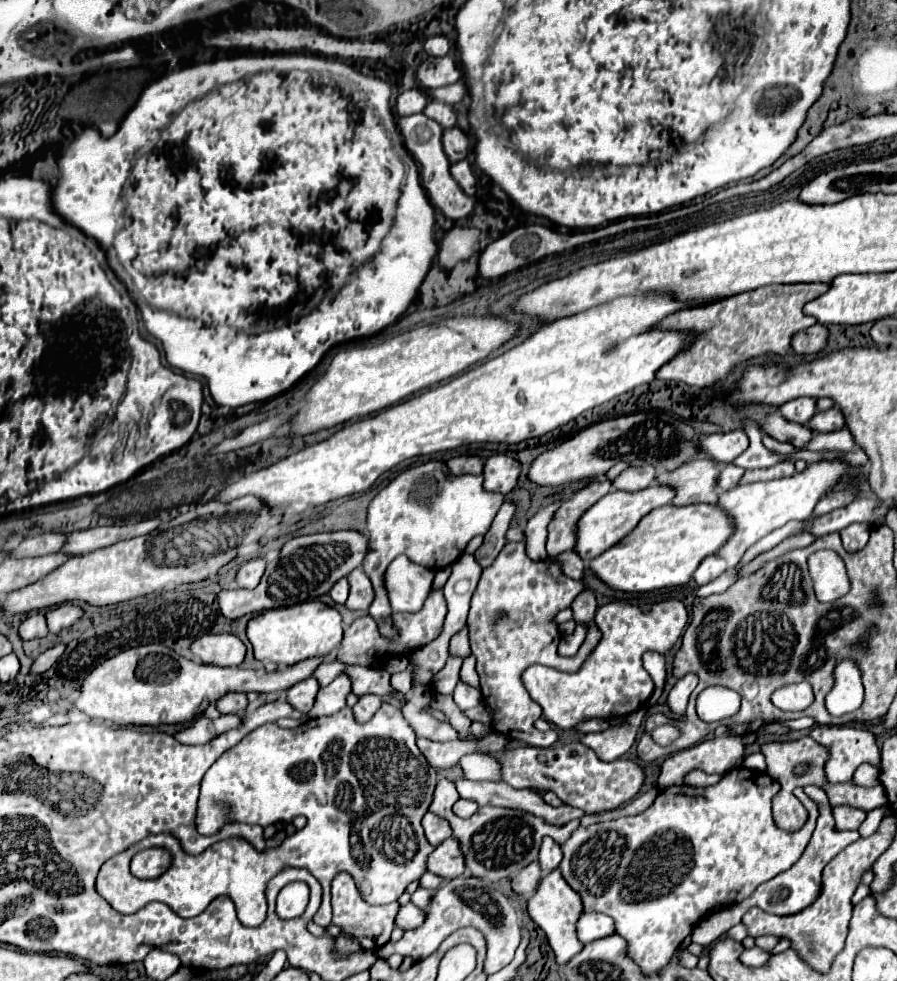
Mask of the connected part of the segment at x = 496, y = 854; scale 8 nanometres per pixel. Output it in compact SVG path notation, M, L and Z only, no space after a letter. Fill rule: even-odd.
M439 780L433 802L429 806L429 812L439 814L441 818L447 818L447 822L451 824L451 830L453 830L453 838L459 842L459 848L465 856L467 870L473 876L483 878L485 882L495 882L501 878L515 876L521 868L527 866L527 862L537 860L537 852L539 852L539 844L541 844L543 836L551 836L555 842L563 844L573 834L573 830L577 830L581 824L579 820L573 820L573 822L557 828L557 826L545 824L541 818L529 816L527 812L509 810L509 808L493 808L493 806L479 808L471 818L461 820L451 812L455 800L457 800L457 790L455 790L453 782Z

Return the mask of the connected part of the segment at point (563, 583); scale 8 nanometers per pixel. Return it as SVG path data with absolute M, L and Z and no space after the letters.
M509 542L495 562L483 570L481 586L475 590L467 618L471 652L477 658L477 674L485 702L495 714L495 732L507 738L523 740L529 746L551 746L557 740L555 730L539 732L535 720L542 716L542 708L534 702L521 684L521 672L529 664L555 666L555 670L575 672L599 642L599 632L587 632L581 650L571 658L557 654L561 640L555 616L570 607L575 596L585 588L581 582L569 578L555 558L531 560L527 558L525 542Z

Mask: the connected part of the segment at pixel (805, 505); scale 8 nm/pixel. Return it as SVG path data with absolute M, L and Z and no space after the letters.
M819 460L819 462L809 464L807 470L793 474L791 478L779 478L779 480L769 480L769 482L759 482L759 484L743 484L743 486L735 486L735 488L723 492L719 498L719 506L723 510L727 510L727 514L735 520L735 534L731 536L727 546L723 546L717 554L707 556L699 564L699 568L693 574L695 582L701 586L701 584L715 580L723 572L735 568L739 564L739 560L743 558L745 550L749 546L753 546L757 540L761 540L763 536L781 528L789 520L809 518L813 514L819 498L823 498L823 494L829 494L841 482L843 476L853 476L857 500L873 496L871 488L867 486L867 474L855 474L855 468L851 464L847 464L845 460Z

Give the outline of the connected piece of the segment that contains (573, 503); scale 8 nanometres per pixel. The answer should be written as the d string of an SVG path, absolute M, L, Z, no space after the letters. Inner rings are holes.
M601 480L591 486L585 486L583 490L577 490L571 494L571 498L557 510L555 518L551 520L549 526L549 536L547 536L547 554L549 556L559 556L563 552L569 552L575 548L575 526L579 518L605 494L611 492L611 484Z

